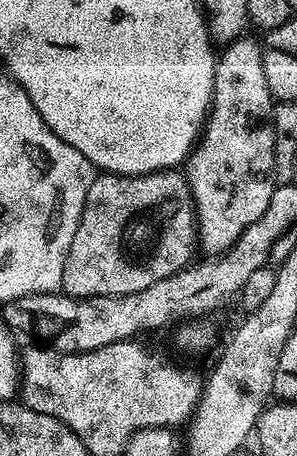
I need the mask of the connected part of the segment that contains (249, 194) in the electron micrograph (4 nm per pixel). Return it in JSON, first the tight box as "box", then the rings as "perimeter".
{"box":[184,38,276,254],"perimeter":[[[239,38],[225,45],[214,61],[214,93],[204,131],[184,164],[184,175],[194,200],[196,240],[206,254],[223,254],[268,208],[276,187],[272,170],[272,110],[276,103],[264,82],[262,44]]]}

